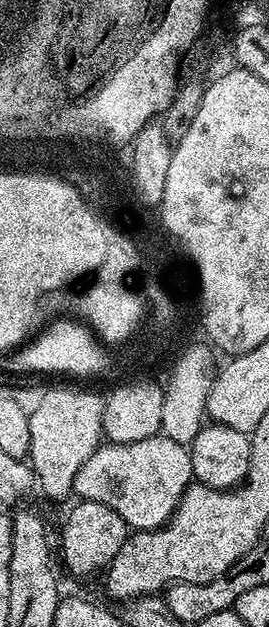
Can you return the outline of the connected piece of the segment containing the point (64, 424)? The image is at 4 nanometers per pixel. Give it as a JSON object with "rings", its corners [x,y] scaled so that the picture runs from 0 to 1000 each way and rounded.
{"rings":[[[212,616],[201,622],[171,620],[145,651],[108,660],[115,708],[100,735],[123,746],[134,774],[152,774],[152,781],[175,793],[242,794],[271,788],[271,767],[294,746],[309,746],[323,727],[349,724],[361,713],[379,710],[375,678],[383,676],[387,649],[390,635],[361,630],[346,622],[268,622],[257,616]]]}

